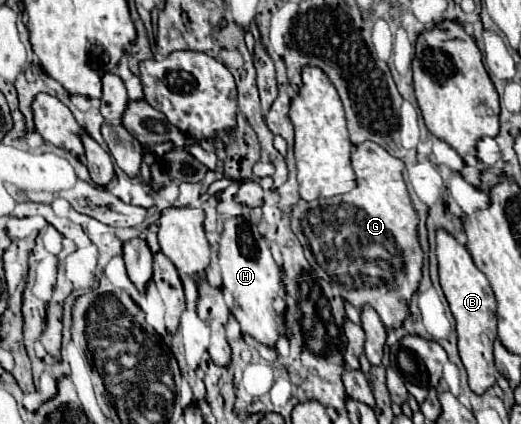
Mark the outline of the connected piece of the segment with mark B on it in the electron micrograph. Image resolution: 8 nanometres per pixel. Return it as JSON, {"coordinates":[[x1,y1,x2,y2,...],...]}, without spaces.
{"coordinates":[[437,230,437,264,439,264,439,284,449,302,451,314,457,328,457,348,461,362,465,364,469,386,475,394,483,394,495,384,495,364,493,364,493,340,497,336,497,316,495,316,495,296,485,274,473,264,467,248,459,244,447,230]]}

